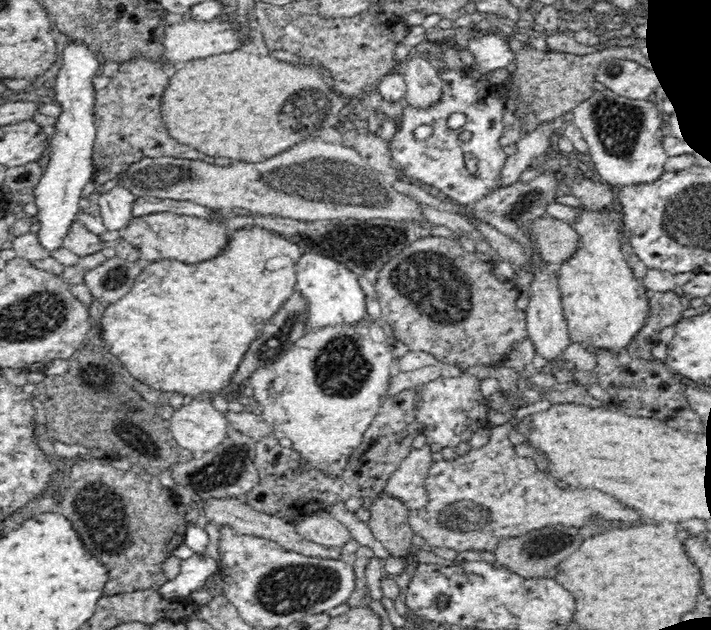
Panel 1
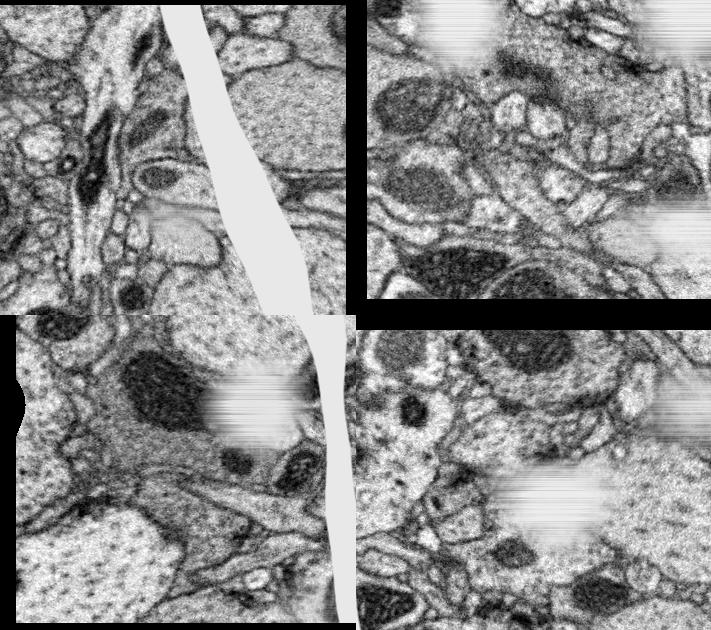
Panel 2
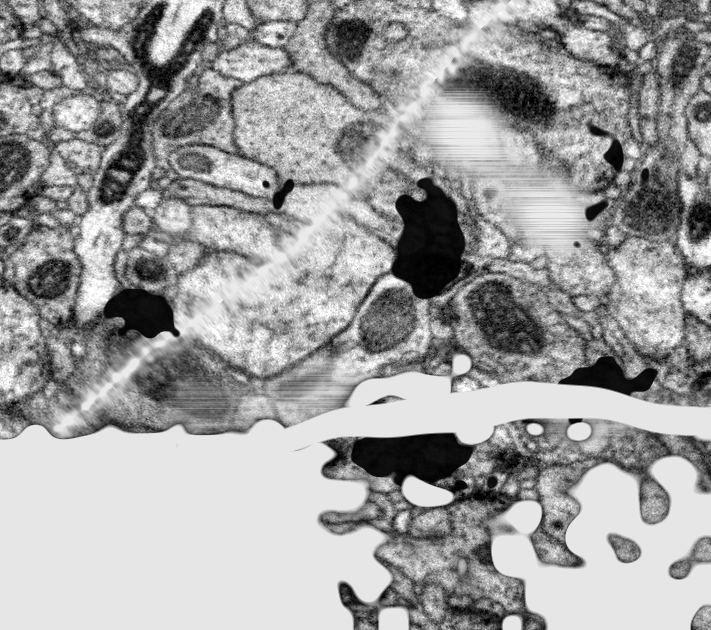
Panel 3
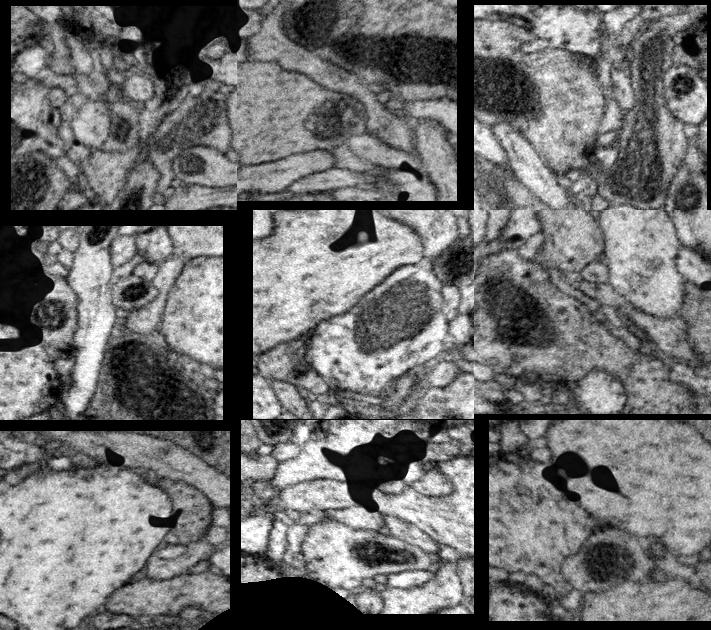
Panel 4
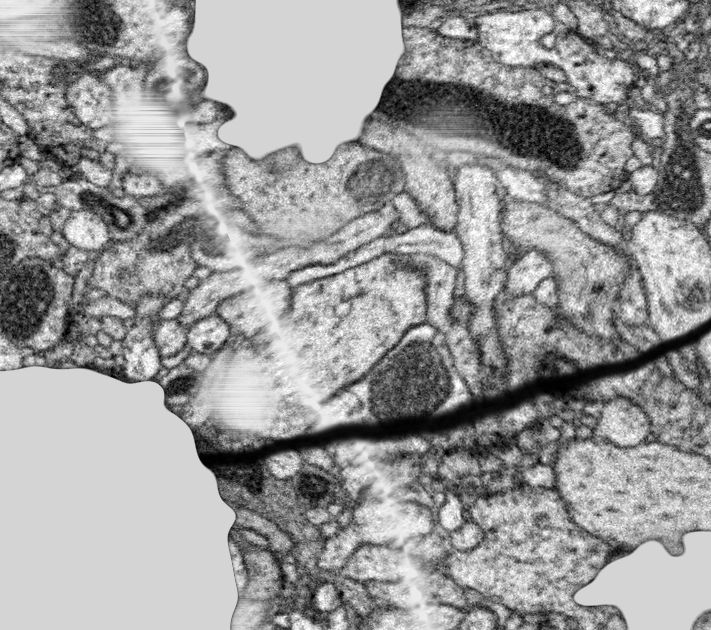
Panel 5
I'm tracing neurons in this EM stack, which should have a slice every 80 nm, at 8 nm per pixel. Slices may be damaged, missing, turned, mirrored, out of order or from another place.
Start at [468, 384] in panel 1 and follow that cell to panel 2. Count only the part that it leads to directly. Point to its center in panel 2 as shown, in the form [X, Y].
[498, 445]

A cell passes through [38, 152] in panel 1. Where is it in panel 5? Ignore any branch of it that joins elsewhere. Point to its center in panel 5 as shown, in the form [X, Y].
[87, 230]

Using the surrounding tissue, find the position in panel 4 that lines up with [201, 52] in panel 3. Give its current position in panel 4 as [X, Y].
[207, 56]

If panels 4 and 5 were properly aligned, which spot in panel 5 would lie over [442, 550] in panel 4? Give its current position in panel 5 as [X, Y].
[473, 606]

